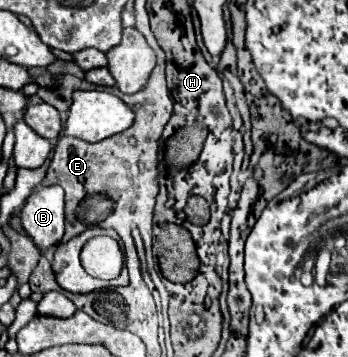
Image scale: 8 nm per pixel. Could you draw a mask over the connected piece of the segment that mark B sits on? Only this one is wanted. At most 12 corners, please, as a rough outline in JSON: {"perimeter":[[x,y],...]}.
{"perimeter":[[32,190],[20,220],[40,252],[64,236],[64,190]]}

